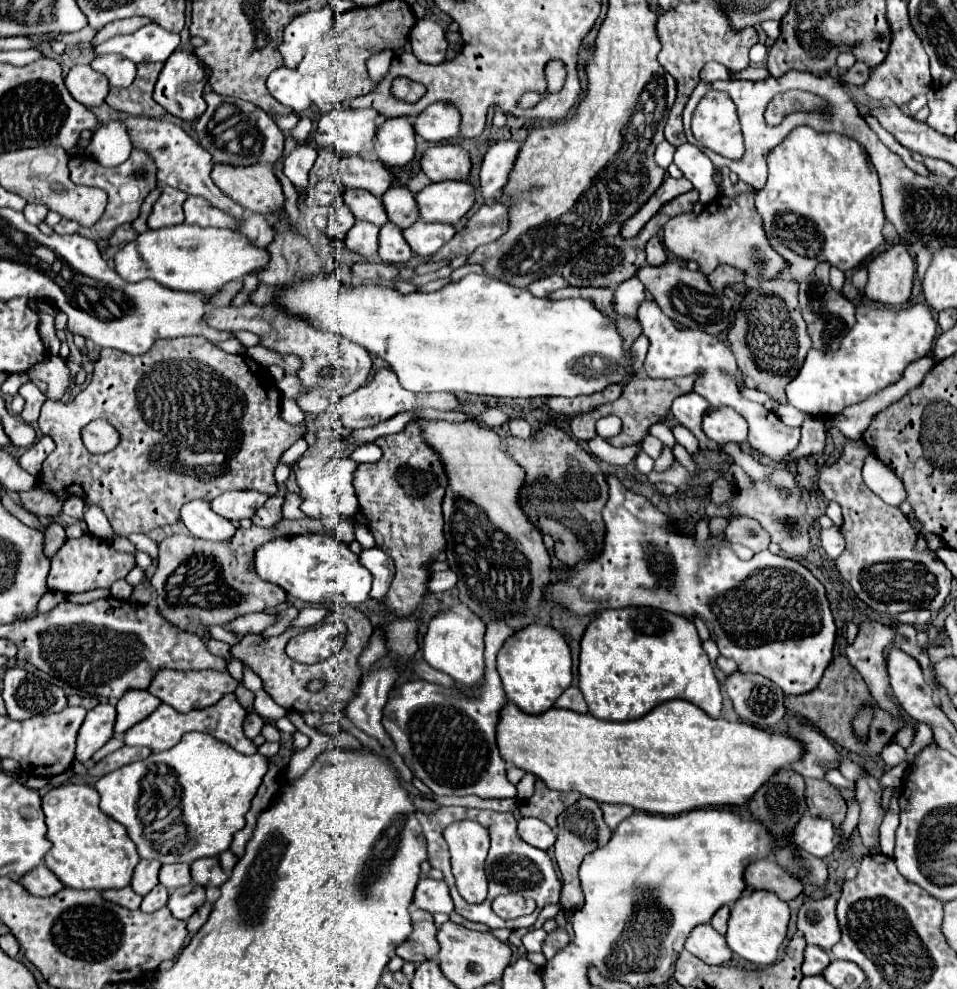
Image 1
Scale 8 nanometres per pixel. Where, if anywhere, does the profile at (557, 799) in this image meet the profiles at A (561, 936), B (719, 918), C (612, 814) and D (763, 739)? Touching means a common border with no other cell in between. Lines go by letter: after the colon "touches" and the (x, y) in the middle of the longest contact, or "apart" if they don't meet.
A: apart
B: apart
C: apart
D: touches (557, 790)

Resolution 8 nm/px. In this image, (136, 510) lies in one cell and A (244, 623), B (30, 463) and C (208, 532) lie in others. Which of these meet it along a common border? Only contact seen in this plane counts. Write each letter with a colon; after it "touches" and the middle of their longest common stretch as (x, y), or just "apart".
A: apart
B: touches (48, 454)
C: touches (196, 499)

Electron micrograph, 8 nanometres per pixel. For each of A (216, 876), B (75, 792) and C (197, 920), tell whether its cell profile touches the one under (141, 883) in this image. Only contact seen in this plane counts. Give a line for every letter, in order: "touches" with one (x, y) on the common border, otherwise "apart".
A: apart
B: touches (133, 871)
C: apart

